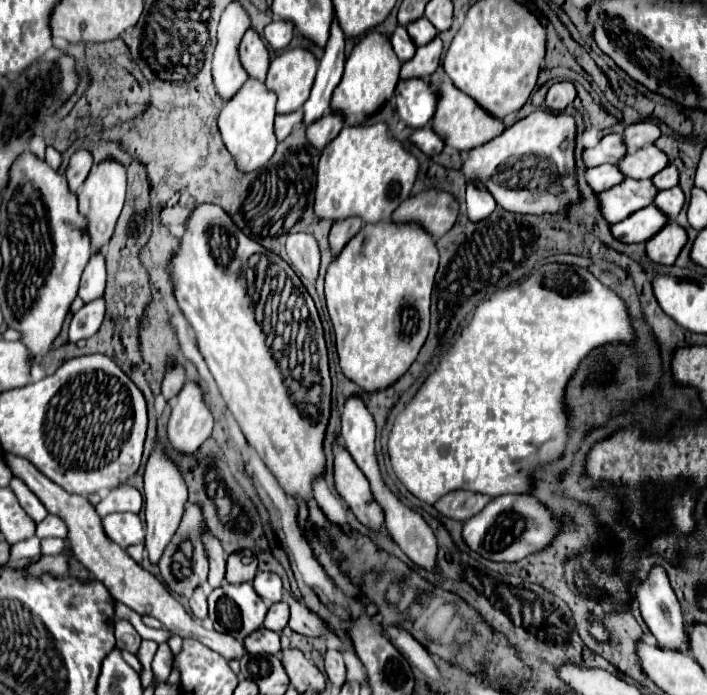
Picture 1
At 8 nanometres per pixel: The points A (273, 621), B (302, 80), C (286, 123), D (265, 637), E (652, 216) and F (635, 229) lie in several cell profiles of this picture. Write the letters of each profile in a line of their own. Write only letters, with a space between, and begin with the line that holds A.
A
B
C
D
E F

